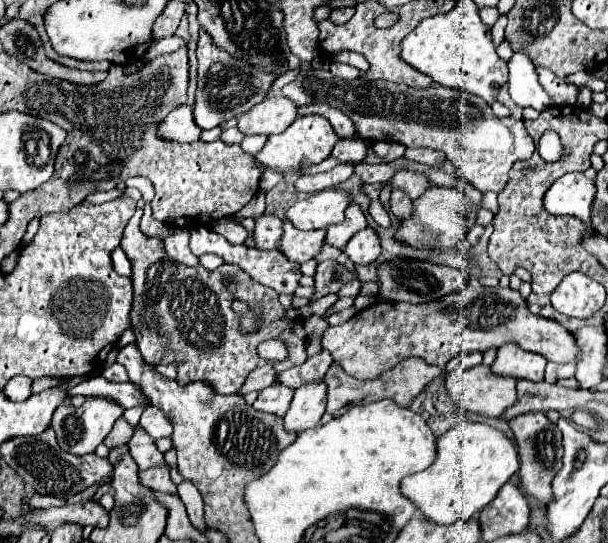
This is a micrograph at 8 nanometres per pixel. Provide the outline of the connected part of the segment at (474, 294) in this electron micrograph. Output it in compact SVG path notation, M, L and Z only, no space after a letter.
M468 284L460 292L426 304L378 300L348 322L328 328L322 338L322 346L330 350L334 362L358 380L378 378L410 356L444 368L458 354L486 352L506 342L516 342L524 350L542 354L550 362L578 362L578 344L558 320L532 314L518 290L502 286L486 288L482 284Z

